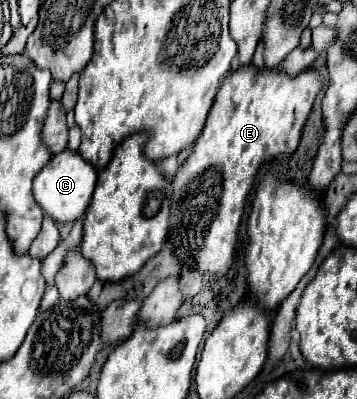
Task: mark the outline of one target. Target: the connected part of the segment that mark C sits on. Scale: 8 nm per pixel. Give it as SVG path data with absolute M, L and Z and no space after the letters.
M69 149L51 157L51 161L41 169L41 173L33 181L33 195L39 207L57 223L73 223L85 215L85 209L91 203L93 189L97 183L97 169L83 161L79 153Z

